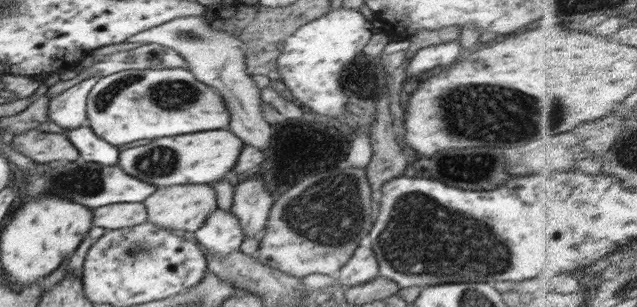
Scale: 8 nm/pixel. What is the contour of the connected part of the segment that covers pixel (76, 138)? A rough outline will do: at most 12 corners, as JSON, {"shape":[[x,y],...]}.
{"shape":[[90,126],[64,134],[87,162],[118,165],[119,148]]}

